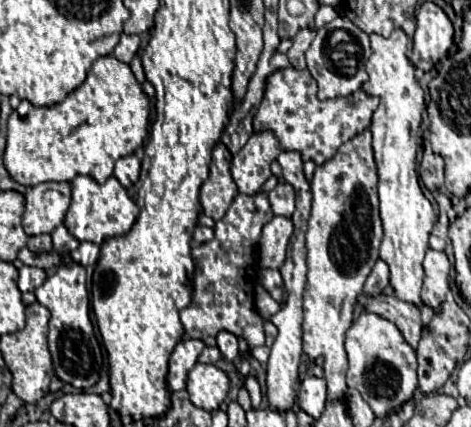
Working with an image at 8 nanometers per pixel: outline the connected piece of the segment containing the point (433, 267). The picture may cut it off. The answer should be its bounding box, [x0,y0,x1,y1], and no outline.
[421,249,451,311]

